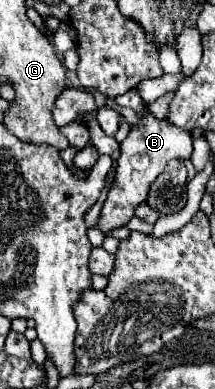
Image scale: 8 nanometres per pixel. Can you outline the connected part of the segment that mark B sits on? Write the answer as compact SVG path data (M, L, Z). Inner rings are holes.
M148 115L144 121L140 119L138 127L132 129L128 137L120 143L116 181L114 181L114 187L108 191L106 203L100 211L98 229L104 235L108 235L112 229L124 227L132 219L136 205L146 201L150 185L158 177L158 173L164 169L164 165L172 159L188 161L190 155L192 155L192 135L188 131L174 127L168 121L158 121L152 115Z

